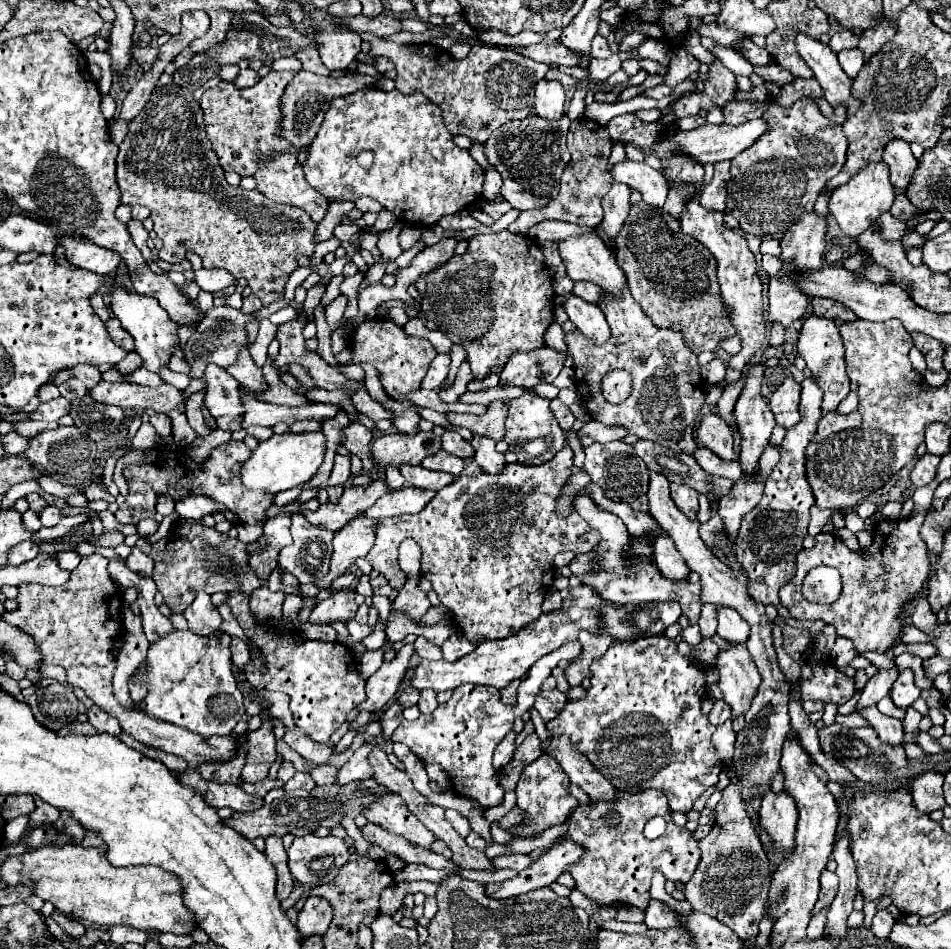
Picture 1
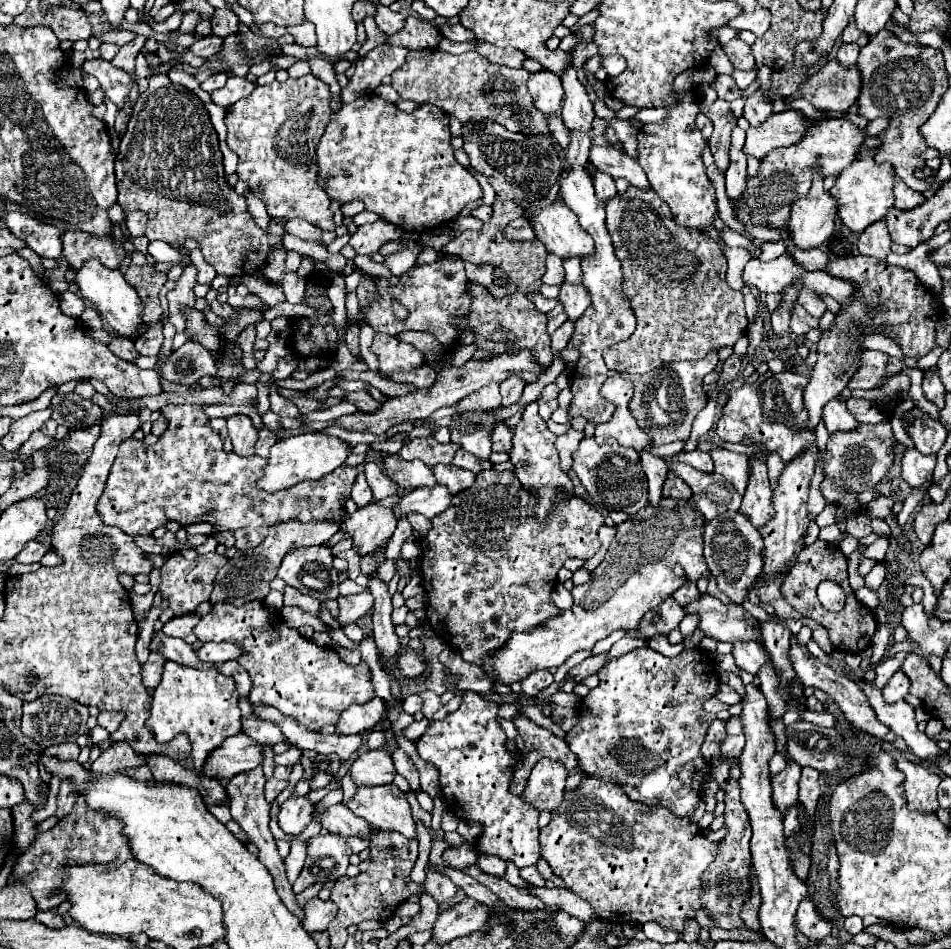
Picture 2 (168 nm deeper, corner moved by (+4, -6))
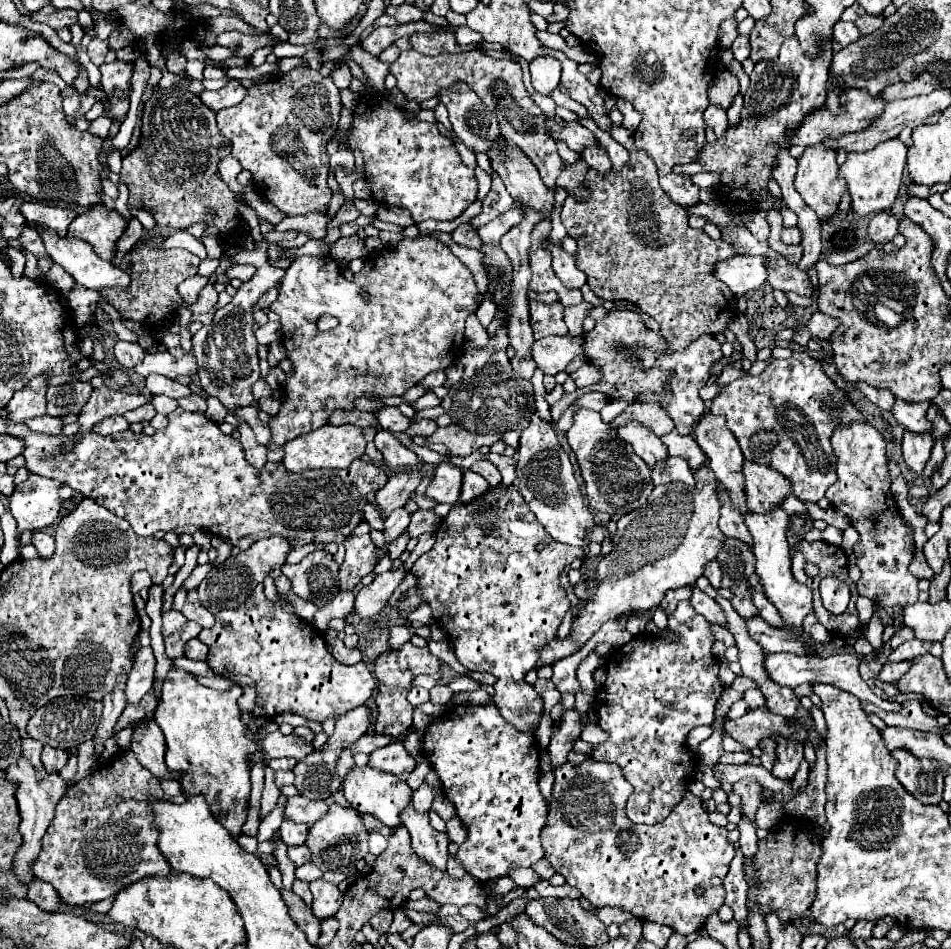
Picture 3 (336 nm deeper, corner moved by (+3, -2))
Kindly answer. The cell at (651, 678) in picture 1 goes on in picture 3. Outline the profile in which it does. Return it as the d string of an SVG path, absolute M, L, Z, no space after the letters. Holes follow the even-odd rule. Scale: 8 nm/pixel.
M681 601L681 605L677 605L675 611L668 616L668 628L672 628L677 634L679 634L679 641L675 643L669 643L665 641L663 637L647 637L647 635L635 635L627 645L619 647L619 649L613 649L613 653L607 657L607 681L599 687L603 691L597 693L595 697L595 711L599 715L599 727L609 735L609 741L601 743L601 745L593 745L593 751L589 753L589 759L593 761L609 761L609 763L617 763L621 769L623 769L623 775L625 779L633 785L633 793L629 795L629 801L627 801L627 817L633 821L633 823L647 823L647 825L653 825L657 821L663 821L671 811L673 807L685 797L687 789L689 789L689 781L693 779L695 771L697 771L697 759L695 759L695 753L687 747L687 733L699 725L711 725L713 723L713 709L715 709L715 703L717 699L721 697L721 691L723 691L723 685L719 683L719 661L717 657L711 653L711 645L715 643L715 637L709 629L709 623L705 621L705 617L701 617L699 613L693 613L693 607L687 603L687 601Z

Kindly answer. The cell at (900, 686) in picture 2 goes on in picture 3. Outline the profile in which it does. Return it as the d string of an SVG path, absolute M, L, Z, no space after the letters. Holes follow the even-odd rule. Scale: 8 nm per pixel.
M901 661L901 663L893 663L893 665L885 663L881 673L879 673L879 681L895 683L895 681L899 681L909 671L909 667L911 667L911 661Z

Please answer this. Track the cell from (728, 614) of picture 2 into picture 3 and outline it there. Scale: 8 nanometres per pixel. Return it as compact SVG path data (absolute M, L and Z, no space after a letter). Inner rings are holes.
M759 615L745 619L745 625L747 625L751 639L757 641L769 653L789 651L789 653L795 653L795 655L807 655L805 645L801 641L797 641L793 635L789 635L789 631L771 627L769 623L761 621Z

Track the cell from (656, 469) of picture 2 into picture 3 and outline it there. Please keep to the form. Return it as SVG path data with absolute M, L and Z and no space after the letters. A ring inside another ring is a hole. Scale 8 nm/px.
M629 423L629 425L625 425L625 427L619 427L617 429L617 433L619 433L619 437L625 441L625 443L629 443L631 447L633 447L633 451L653 469L653 465L657 463L657 461L663 461L663 459L667 459L667 449L665 449L665 445L661 443L661 439L659 437L655 437L655 435L651 435L651 431L647 429L647 427L643 427L643 425L639 425L639 423Z

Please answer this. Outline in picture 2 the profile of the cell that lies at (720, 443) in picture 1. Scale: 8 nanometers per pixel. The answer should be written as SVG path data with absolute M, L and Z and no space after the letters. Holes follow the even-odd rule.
M714 449L710 455L714 459L714 471L732 483L740 495L744 495L748 485L748 457L726 449Z

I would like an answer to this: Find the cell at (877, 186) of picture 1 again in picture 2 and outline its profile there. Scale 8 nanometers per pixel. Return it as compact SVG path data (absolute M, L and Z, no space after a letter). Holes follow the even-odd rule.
M868 147L860 149L860 153L852 161L852 165L848 165L848 169L844 169L844 173L840 173L834 187L830 189L832 197L836 197L836 201L838 201L838 207L840 207L838 215L840 215L842 223L856 233L860 233L868 225L886 217L888 209L894 205L894 193L892 193L894 167L892 167L892 163L876 163L874 161L876 151L878 149L868 149Z

